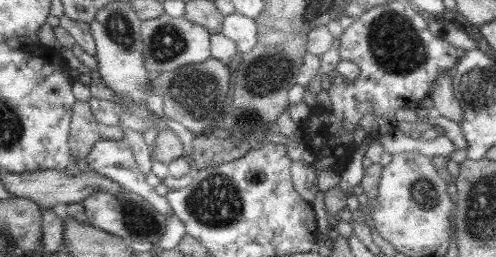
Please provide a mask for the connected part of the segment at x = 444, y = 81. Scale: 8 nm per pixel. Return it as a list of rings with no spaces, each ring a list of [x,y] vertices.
[[[440,70],[431,84],[428,95],[442,117],[460,123],[462,109],[460,109],[456,97],[454,97],[450,74],[451,71],[449,70]]]

